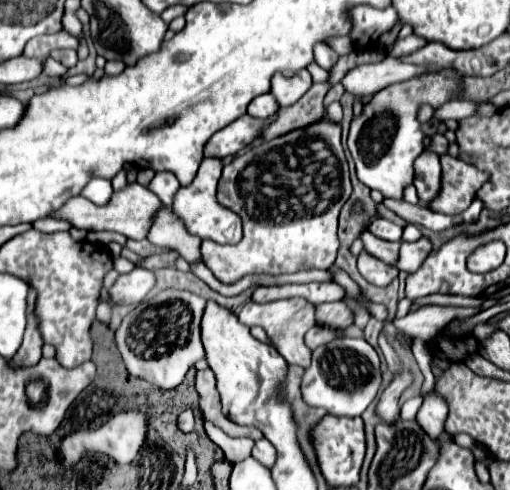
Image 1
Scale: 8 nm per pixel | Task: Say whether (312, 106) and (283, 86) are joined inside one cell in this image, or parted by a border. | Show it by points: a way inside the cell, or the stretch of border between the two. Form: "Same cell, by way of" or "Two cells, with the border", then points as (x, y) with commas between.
Two cells, with the border (280, 107), (289, 107), (297, 103), (304, 96), (304, 93), (308, 92), (313, 82)

